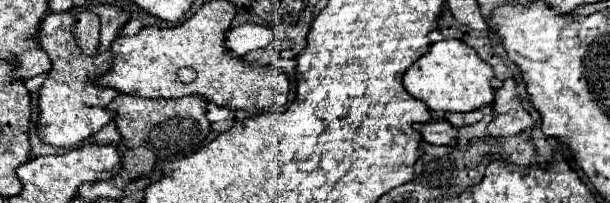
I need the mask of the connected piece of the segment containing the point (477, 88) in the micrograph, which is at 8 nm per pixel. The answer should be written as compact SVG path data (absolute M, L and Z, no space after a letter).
M442 40L432 44L430 50L410 66L410 70L404 74L404 88L414 98L426 102L432 112L472 112L492 106L492 78L492 66L484 62L468 44L460 40Z

